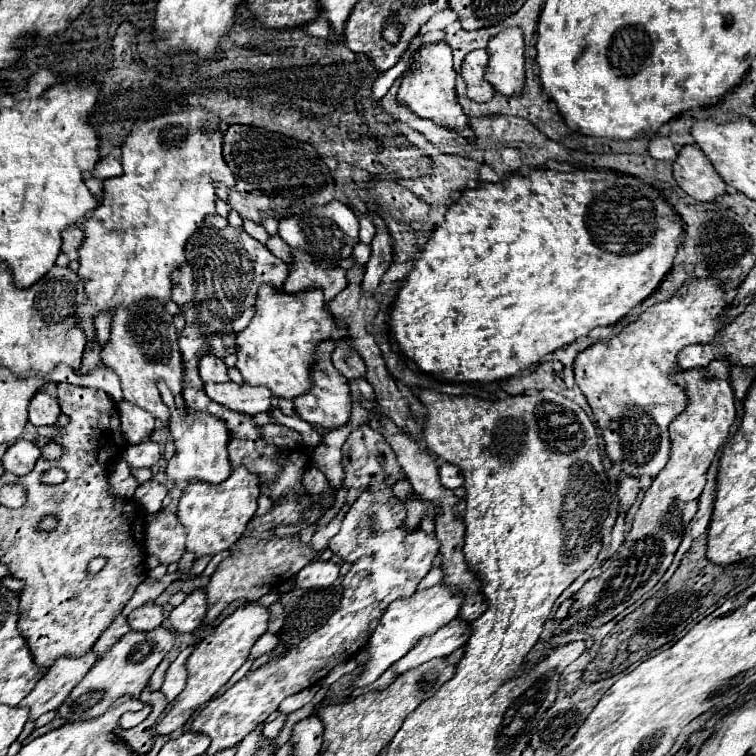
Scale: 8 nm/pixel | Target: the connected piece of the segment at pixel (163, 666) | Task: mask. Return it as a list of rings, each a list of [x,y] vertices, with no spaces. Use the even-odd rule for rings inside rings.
[[[166,657],[156,668],[148,683],[148,686],[149,688],[151,688],[151,690],[160,690],[164,681],[165,672],[170,664],[171,660]]]

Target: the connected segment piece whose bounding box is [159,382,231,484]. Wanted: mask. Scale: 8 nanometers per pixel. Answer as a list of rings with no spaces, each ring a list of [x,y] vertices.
[[[159,382],[159,392],[163,396],[163,402],[171,408],[171,422],[169,432],[175,438],[175,456],[169,460],[167,466],[167,478],[169,480],[203,480],[209,484],[219,484],[231,474],[229,466],[229,454],[227,446],[231,440],[231,432],[223,420],[217,416],[211,416],[209,412],[191,412],[187,404],[183,404],[183,410],[177,408],[173,392],[167,388],[167,384]]]

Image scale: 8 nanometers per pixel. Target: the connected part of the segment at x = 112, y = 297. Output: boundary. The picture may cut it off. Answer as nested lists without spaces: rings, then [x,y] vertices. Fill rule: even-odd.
[[[189,108],[189,110],[181,110],[181,112],[169,112],[163,116],[155,116],[151,120],[139,120],[133,124],[129,136],[125,138],[123,146],[121,146],[121,166],[123,166],[123,174],[117,178],[109,178],[107,182],[103,182],[103,198],[101,204],[83,220],[83,230],[85,230],[85,238],[83,244],[79,248],[79,276],[87,278],[85,284],[85,304],[79,308],[77,312],[77,320],[85,318],[85,316],[97,316],[101,310],[115,310],[119,304],[135,304],[137,300],[145,300],[145,298],[155,298],[155,300],[167,300],[171,296],[171,272],[175,268],[179,268],[179,264],[183,264],[183,248],[187,244],[187,238],[203,224],[203,218],[207,214],[215,214],[215,184],[223,182],[225,186],[233,186],[235,178],[233,172],[229,170],[227,162],[223,160],[221,154],[223,148],[223,134],[219,130],[219,116],[207,108]]]

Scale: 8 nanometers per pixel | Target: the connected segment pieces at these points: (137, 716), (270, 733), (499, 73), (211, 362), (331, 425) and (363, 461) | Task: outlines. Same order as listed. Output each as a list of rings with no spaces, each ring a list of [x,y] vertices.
[[[151,706],[143,708],[141,712],[131,712],[131,714],[127,714],[127,718],[125,718],[125,728],[133,728],[133,726],[137,726],[139,722],[143,722],[149,712],[151,712]]]
[[[281,714],[281,716],[279,716],[275,722],[271,722],[271,724],[265,724],[265,728],[263,728],[263,734],[265,734],[267,738],[271,738],[271,740],[273,740],[273,738],[275,738],[275,736],[281,732],[281,728],[283,728],[283,724],[285,724],[285,718],[287,718],[287,716],[283,716],[283,714]]]
[[[507,28],[491,36],[485,50],[489,54],[485,80],[505,96],[515,96],[515,92],[521,92],[525,84],[521,28]]]
[[[205,354],[199,362],[199,376],[201,380],[207,382],[227,382],[227,366],[223,364],[221,358],[217,358],[215,354]]]
[[[325,340],[319,346],[319,356],[315,358],[313,368],[311,368],[311,388],[309,388],[307,394],[297,396],[293,400],[293,406],[295,406],[295,412],[299,414],[299,418],[309,422],[315,428],[315,432],[319,432],[321,436],[325,436],[331,430],[345,426],[351,418],[349,382],[347,382],[347,378],[343,378],[343,374],[339,374],[339,370],[331,362],[333,348],[335,348],[335,344],[331,340]]]
[[[363,424],[355,428],[347,442],[343,444],[343,470],[345,470],[345,488],[347,488],[347,502],[355,502],[363,492],[377,492],[387,486],[393,486],[399,478],[403,478],[403,470],[399,468],[399,462],[395,458],[395,452],[387,444],[385,436],[377,430],[369,428],[369,424]]]

